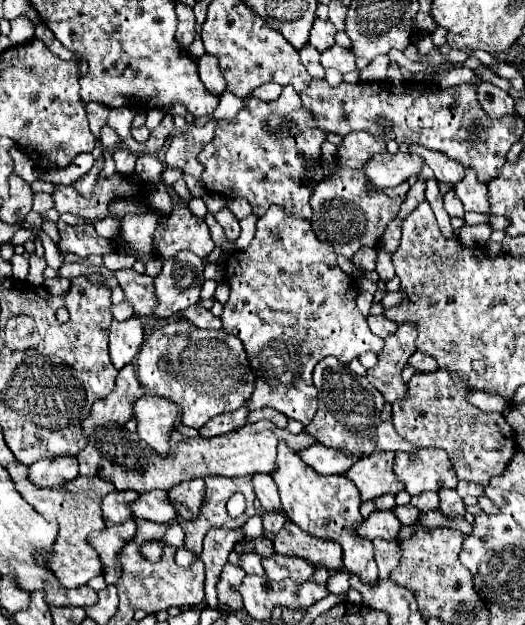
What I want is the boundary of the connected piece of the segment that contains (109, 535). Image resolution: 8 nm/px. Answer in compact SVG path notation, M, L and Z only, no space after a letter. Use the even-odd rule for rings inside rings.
M126 520L122 524L104 528L100 532L92 532L86 542L98 552L100 562L102 562L102 574L106 584L116 584L118 580L118 560L116 554L120 552L122 544L126 544L126 540L130 540L136 532L136 522L134 520Z

